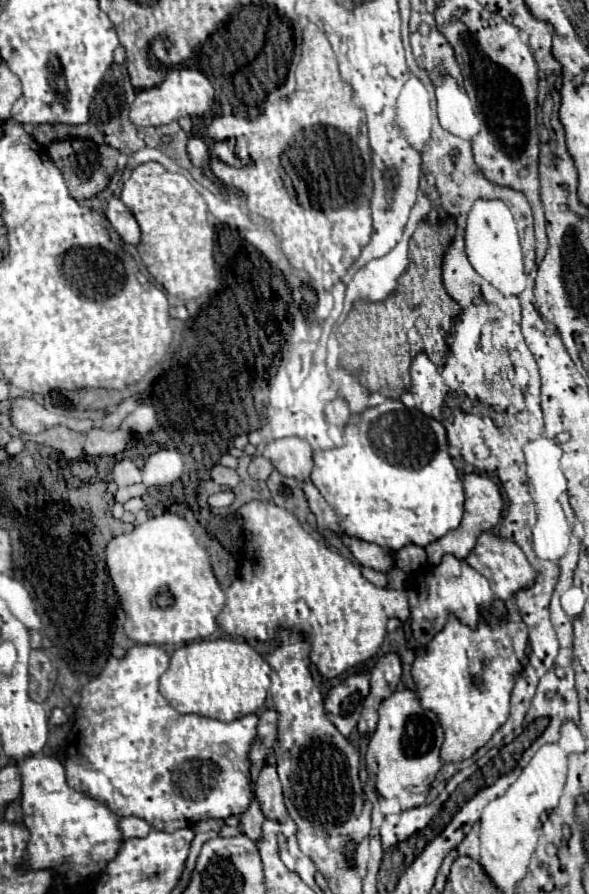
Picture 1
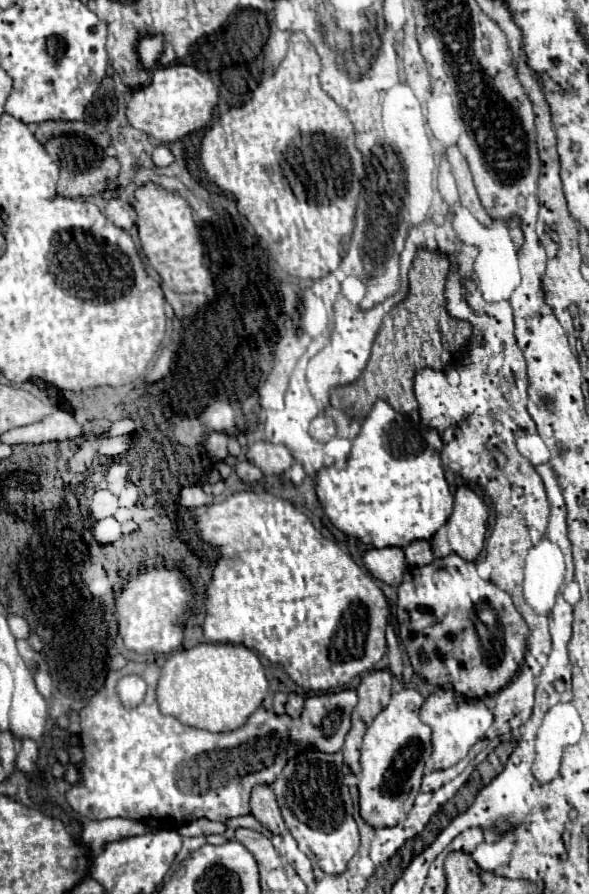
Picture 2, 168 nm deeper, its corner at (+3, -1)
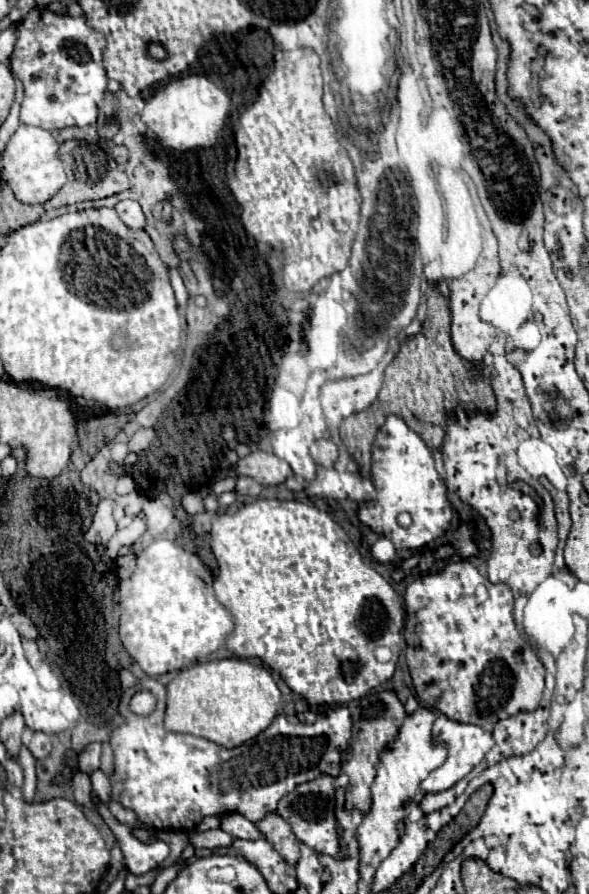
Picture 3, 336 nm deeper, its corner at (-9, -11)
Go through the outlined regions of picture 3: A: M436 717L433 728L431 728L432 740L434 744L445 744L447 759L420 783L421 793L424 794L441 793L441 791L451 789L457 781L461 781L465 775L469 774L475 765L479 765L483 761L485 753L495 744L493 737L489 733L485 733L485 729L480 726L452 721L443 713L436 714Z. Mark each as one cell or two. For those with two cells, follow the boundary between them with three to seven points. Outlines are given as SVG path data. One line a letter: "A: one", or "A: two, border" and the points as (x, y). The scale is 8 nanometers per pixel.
A: one

